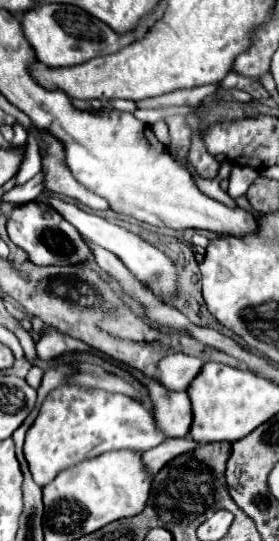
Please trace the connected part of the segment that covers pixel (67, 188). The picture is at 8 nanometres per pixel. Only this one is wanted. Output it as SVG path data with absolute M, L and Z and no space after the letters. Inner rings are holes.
M39 130L41 140L45 144L45 156L41 160L41 170L45 174L45 184L47 190L57 192L57 194L65 194L69 198L79 200L81 204L93 208L93 210L109 210L107 200L91 194L89 190L85 190L71 174L71 170L67 168L65 162L65 148L63 142L59 142L59 138L51 136L45 130Z

